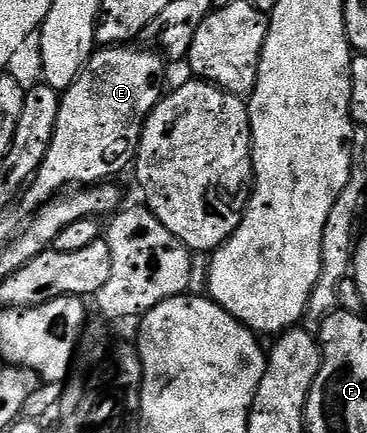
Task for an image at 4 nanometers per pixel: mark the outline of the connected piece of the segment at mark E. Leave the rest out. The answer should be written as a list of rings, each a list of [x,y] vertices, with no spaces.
[[[100,47],[93,52],[92,57],[84,64],[84,70],[78,75],[78,79],[74,79],[74,83],[68,89],[63,90],[60,98],[60,106],[58,107],[58,123],[54,127],[54,135],[50,147],[46,151],[46,155],[42,159],[42,163],[36,168],[36,175],[28,182],[22,193],[22,200],[19,202],[20,209],[27,215],[35,214],[36,210],[42,208],[44,204],[53,197],[63,194],[69,187],[87,187],[97,183],[107,182],[115,173],[120,173],[124,168],[133,164],[136,150],[140,148],[140,131],[144,124],[144,120],[152,114],[152,108],[159,103],[162,90],[160,84],[164,81],[164,65],[155,57],[157,54],[143,53],[140,49],[132,49],[136,47]]]

